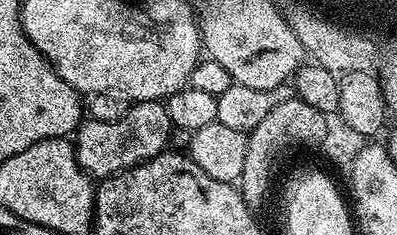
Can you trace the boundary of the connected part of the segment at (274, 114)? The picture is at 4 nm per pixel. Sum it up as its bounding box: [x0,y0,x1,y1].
[238,97,326,209]

